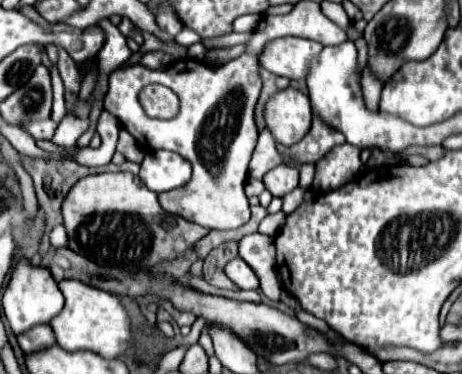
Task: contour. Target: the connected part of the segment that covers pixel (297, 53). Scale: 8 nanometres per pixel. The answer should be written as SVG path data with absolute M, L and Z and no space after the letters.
M279 38L269 42L265 54L261 54L261 66L275 76L285 76L289 80L305 80L313 58L323 50L321 42L309 38Z

